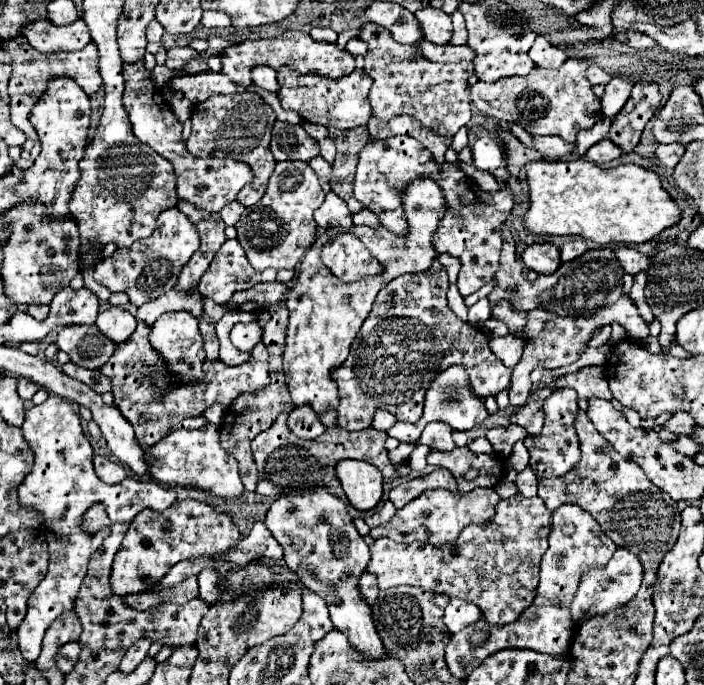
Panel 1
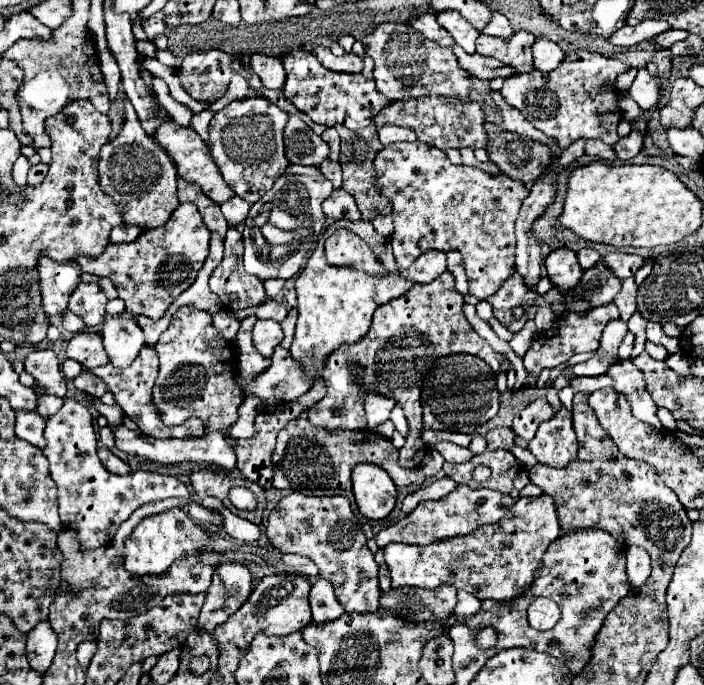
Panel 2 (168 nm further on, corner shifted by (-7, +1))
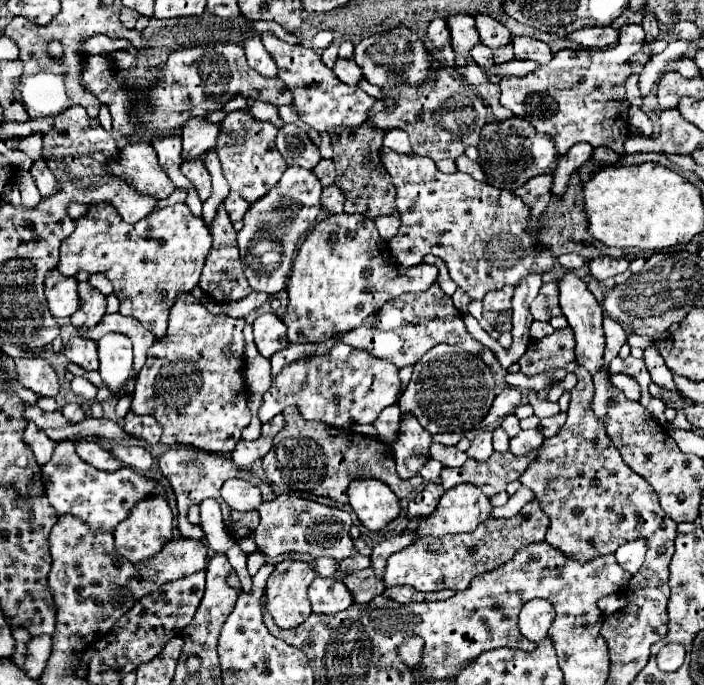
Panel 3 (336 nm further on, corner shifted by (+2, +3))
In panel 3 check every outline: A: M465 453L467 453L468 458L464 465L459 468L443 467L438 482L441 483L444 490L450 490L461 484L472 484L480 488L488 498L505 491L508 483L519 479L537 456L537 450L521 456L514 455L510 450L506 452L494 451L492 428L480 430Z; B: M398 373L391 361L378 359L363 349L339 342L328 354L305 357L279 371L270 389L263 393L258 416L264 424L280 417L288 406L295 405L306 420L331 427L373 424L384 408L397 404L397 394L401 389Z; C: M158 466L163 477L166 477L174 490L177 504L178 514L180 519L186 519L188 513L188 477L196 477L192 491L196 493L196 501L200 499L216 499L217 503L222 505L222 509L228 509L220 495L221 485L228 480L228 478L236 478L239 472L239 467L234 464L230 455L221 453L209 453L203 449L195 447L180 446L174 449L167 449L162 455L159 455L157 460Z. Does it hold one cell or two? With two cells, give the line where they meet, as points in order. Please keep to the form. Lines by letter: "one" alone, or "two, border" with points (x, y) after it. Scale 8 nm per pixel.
A: two, border (494, 451), (485, 460), (468, 457)
B: one
C: one

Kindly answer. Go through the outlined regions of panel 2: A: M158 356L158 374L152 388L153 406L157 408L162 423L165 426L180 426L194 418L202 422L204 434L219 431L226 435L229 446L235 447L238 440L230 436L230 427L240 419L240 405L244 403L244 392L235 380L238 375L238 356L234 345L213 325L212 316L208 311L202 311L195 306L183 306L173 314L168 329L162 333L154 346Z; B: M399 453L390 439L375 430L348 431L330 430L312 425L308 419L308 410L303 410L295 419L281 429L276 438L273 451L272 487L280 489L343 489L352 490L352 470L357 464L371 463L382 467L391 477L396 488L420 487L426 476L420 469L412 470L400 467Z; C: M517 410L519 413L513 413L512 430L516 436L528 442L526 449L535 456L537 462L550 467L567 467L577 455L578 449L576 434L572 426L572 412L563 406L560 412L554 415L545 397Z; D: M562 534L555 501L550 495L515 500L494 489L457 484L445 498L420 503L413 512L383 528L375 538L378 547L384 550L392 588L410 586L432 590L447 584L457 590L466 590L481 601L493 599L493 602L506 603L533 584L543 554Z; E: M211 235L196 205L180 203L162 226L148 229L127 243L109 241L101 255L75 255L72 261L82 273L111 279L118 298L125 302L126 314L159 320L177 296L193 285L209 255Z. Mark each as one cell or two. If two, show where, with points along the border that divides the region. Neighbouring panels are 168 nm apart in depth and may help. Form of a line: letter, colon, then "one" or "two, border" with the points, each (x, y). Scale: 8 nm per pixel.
A: one
B: one
C: two, border (554, 415), (545, 420), (536, 429), (532, 439), (528, 442)
D: two, border (516, 500), (502, 518), (482, 524), (469, 534), (421, 545), (390, 542), (384, 549)
E: one

